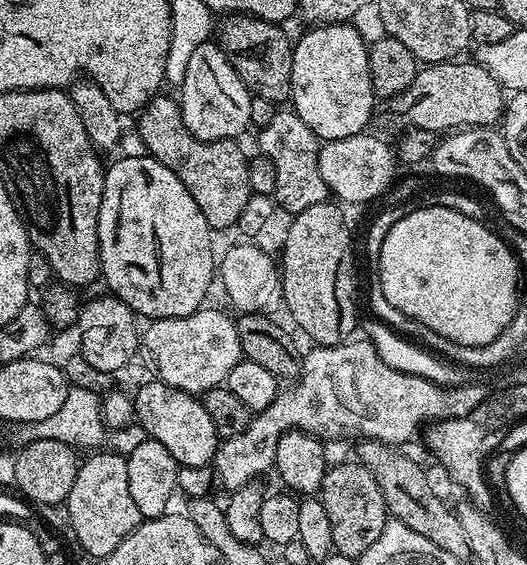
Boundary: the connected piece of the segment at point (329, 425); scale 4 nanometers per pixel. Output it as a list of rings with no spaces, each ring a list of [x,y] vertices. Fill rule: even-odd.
[[[347,340],[341,346],[315,345],[300,362],[296,381],[287,388],[279,389],[278,395],[268,408],[257,411],[251,417],[248,428],[240,432],[240,436],[221,439],[218,451],[214,453],[212,474],[226,492],[238,490],[241,486],[251,485],[267,469],[274,464],[276,444],[280,444],[280,436],[290,430],[302,430],[316,438],[354,438],[361,440],[371,438],[377,442],[387,442],[389,446],[401,447],[414,433],[421,431],[431,422],[440,422],[443,418],[459,418],[465,414],[475,413],[487,401],[487,387],[461,386],[460,388],[444,388],[424,380],[420,376],[412,376],[384,364],[371,342],[365,340]]]

